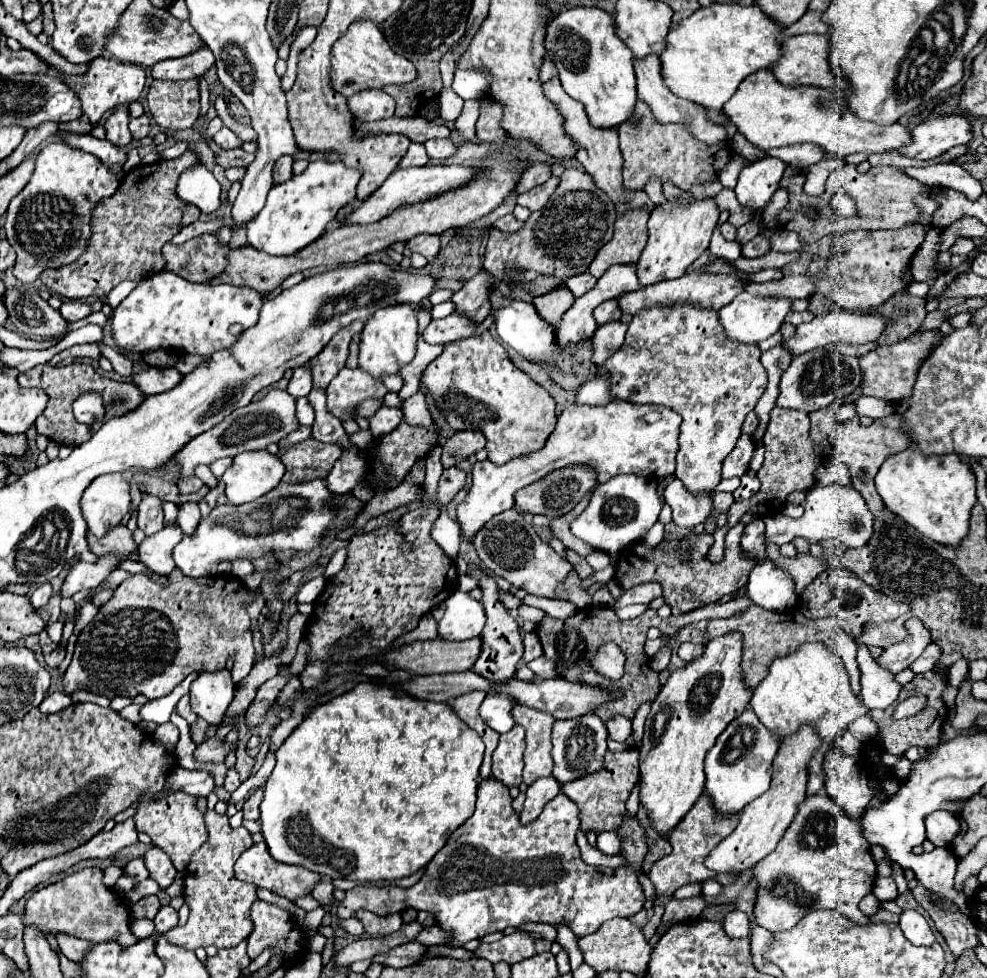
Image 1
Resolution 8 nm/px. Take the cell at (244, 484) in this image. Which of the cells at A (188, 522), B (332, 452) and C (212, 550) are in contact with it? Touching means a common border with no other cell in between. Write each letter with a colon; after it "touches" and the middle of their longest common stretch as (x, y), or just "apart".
A: apart
B: touches (284, 466)
C: touches (257, 498)

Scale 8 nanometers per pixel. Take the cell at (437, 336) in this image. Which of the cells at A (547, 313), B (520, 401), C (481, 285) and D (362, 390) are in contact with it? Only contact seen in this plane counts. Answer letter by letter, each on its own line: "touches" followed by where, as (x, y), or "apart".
A: apart
B: touches (459, 339)
C: touches (467, 317)
D: apart

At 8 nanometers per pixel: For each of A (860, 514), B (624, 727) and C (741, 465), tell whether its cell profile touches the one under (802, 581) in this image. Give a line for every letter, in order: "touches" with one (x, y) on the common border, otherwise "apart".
A: touches (772, 542)
B: apart
C: apart

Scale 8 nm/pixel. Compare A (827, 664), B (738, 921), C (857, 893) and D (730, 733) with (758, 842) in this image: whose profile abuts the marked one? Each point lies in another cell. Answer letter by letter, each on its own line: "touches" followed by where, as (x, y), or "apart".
A: touches (811, 754)
B: apart
C: touches (782, 835)
D: touches (769, 782)

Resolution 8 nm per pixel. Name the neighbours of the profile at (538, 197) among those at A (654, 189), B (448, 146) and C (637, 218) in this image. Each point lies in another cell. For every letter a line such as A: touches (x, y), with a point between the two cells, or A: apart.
A: apart
B: apart
C: apart

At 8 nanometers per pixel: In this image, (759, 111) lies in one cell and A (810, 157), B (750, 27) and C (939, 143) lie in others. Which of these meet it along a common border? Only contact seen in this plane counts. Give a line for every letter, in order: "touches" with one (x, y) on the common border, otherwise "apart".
A: touches (800, 143)
B: touches (740, 83)
C: touches (909, 140)

